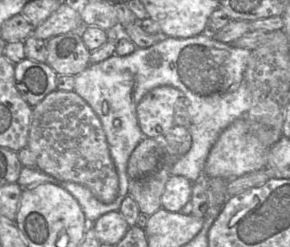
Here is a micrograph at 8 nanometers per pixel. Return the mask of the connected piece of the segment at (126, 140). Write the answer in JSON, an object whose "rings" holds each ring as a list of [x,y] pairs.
{"rings":[[[204,32],[189,38],[164,37],[150,47],[136,48],[126,56],[114,54],[101,62],[89,64],[75,75],[74,91],[90,105],[102,123],[119,177],[116,199],[108,204],[102,203],[87,187],[59,180],[33,167],[23,166],[17,183],[23,188],[47,182],[59,185],[76,198],[89,224],[107,212],[119,211],[122,201],[129,194],[129,157],[144,138],[136,108],[150,90],[159,86],[177,88],[181,97],[185,97],[190,114],[191,148],[174,163],[171,175],[186,177],[193,183],[201,180],[207,157],[219,135],[233,121],[245,117],[250,109],[251,98],[244,80],[250,54],[247,49],[225,44],[214,39],[211,33]]]}

